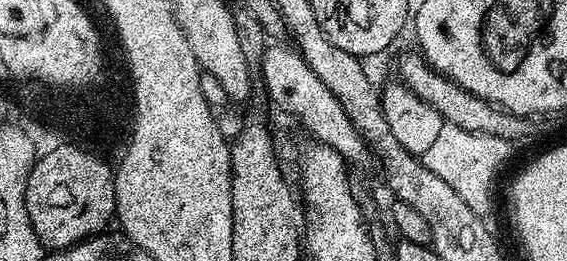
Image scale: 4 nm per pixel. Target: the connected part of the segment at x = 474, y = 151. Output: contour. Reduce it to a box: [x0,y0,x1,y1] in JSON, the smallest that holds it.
[421,122,512,217]

